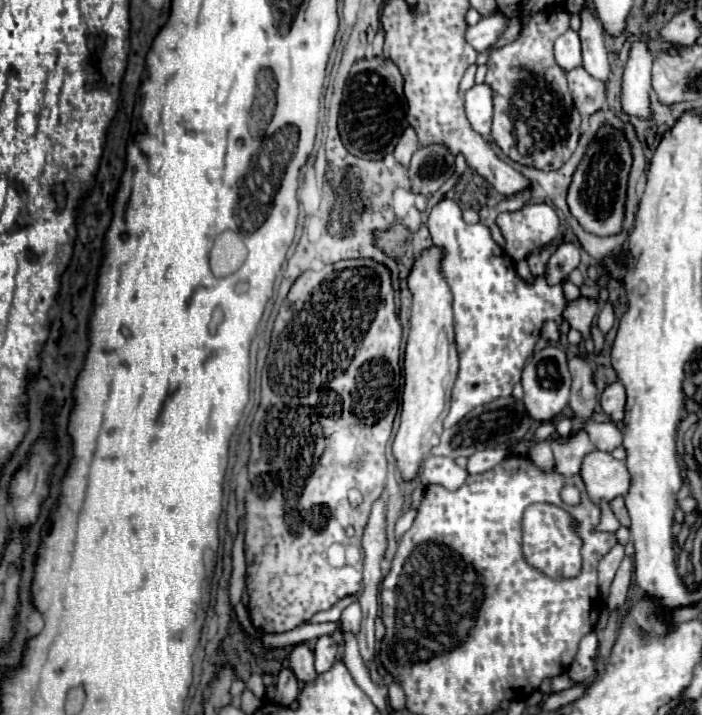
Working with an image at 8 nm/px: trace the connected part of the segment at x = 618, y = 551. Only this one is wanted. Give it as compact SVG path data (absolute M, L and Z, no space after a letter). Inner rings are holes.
M617 544L617 546L599 562L599 588L601 588L603 600L607 600L607 596L609 596L609 588L611 588L611 582L613 582L613 578L615 578L615 572L617 572L621 560L623 560L623 546Z

